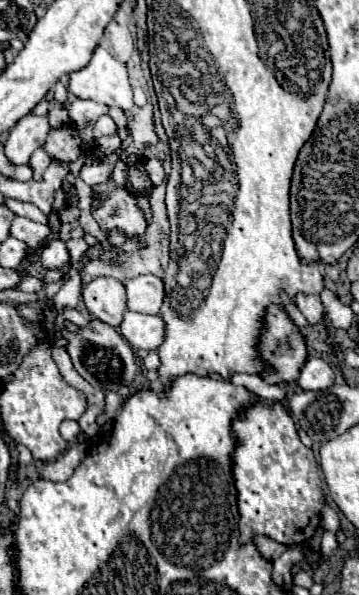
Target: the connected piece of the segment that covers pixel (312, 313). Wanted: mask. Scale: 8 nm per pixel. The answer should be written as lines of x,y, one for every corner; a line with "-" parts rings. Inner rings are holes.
300,293
296,297
296,305
302,311
302,315
308,319
310,325
318,325
322,321
324,307
322,307
322,301
320,301
318,295
302,295

